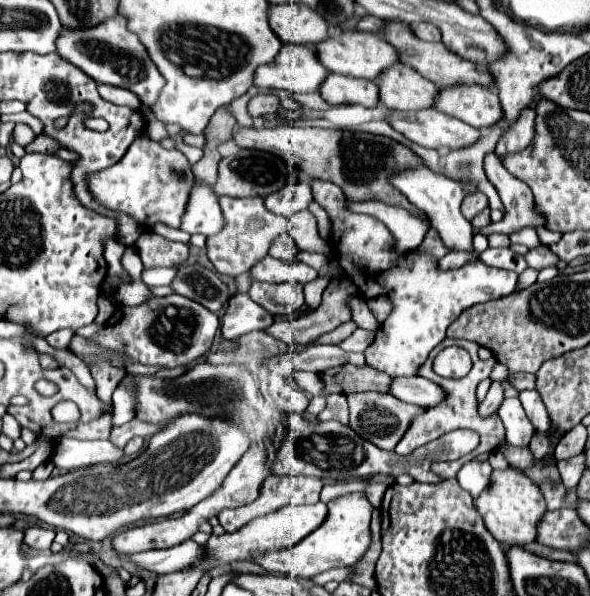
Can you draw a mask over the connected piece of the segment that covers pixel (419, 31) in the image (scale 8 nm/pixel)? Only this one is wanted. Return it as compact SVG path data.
M417 23L413 27L413 31L423 41L441 41L441 31L435 25L431 25L431 23Z

